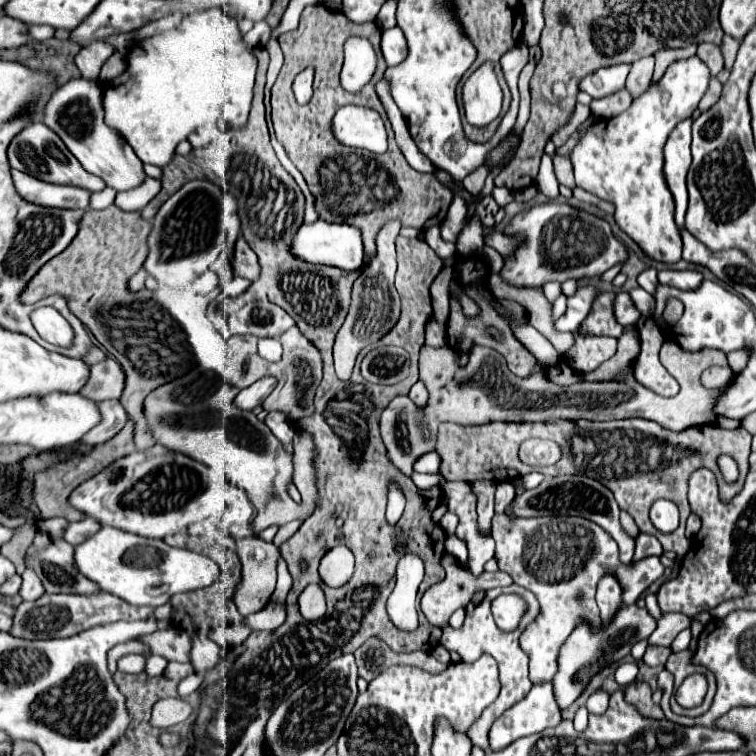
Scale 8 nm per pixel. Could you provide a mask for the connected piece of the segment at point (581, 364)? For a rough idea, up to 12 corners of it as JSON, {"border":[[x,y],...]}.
{"border":[[578,335],[564,355],[582,373],[616,353],[614,337]]}

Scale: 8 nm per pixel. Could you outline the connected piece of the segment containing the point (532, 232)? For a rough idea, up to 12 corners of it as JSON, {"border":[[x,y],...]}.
{"border":[[546,201],[504,233],[524,237],[502,279],[538,289],[628,259],[604,219]]}

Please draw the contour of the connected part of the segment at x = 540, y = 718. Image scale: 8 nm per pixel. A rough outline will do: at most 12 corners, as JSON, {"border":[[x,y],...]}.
{"border":[[534,683],[490,729],[490,749],[556,727],[552,685]]}

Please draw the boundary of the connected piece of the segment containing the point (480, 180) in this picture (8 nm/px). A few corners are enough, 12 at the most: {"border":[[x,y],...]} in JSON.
{"border":[[482,165],[464,179],[464,189],[478,195],[488,177],[488,167]]}

